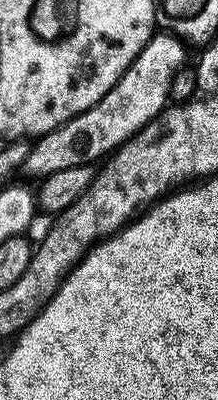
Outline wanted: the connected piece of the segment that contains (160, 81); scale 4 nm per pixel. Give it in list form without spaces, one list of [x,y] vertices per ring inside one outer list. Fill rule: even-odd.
[[[168,31],[154,32],[143,51],[139,51],[115,87],[111,87],[111,91],[107,91],[99,103],[55,127],[50,133],[41,134],[32,142],[24,168],[45,177],[67,167],[93,165],[104,153],[109,155],[120,149],[170,104],[169,88],[177,74],[186,68],[185,48],[187,45],[182,38]]]

